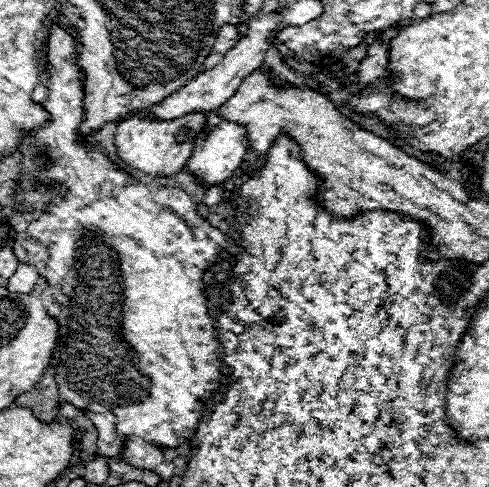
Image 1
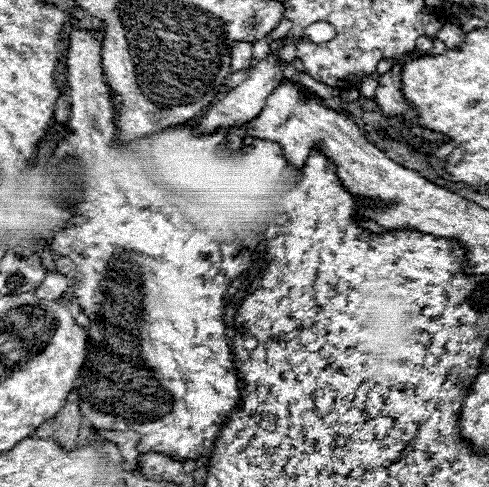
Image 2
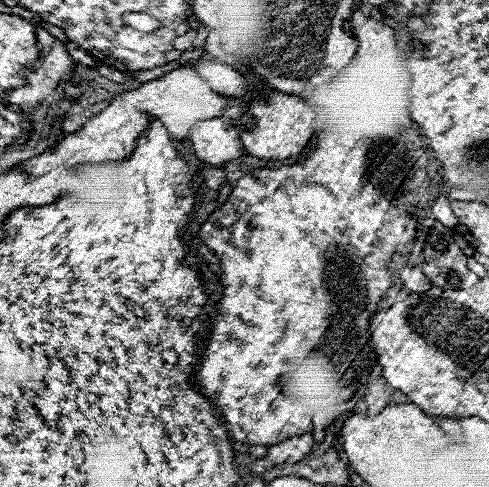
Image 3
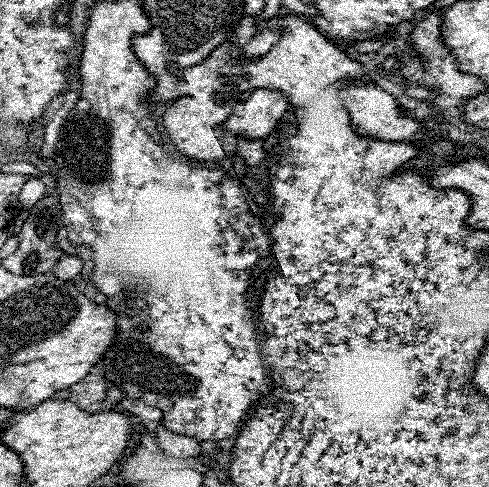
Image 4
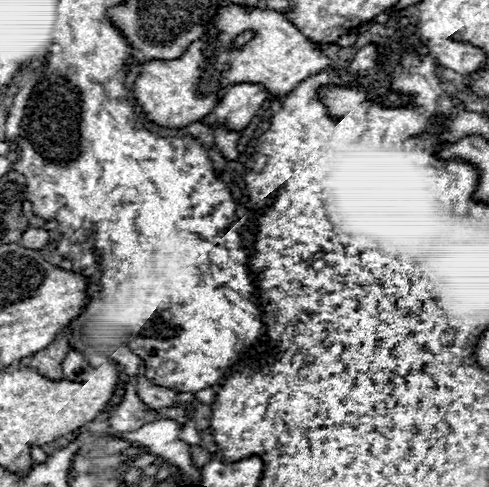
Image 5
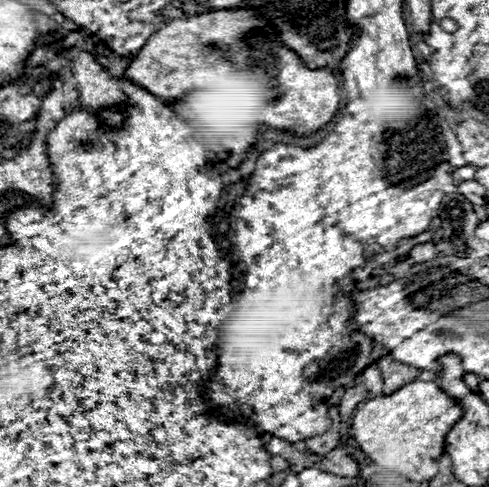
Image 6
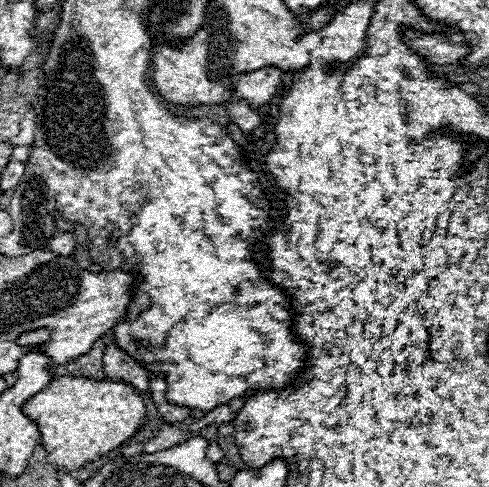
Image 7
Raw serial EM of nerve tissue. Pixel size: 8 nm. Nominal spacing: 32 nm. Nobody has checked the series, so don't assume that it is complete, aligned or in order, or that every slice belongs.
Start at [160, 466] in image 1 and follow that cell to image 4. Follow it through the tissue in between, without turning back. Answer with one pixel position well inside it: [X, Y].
[176, 445]

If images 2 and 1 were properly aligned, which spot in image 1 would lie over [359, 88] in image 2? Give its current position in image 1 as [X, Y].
[343, 62]

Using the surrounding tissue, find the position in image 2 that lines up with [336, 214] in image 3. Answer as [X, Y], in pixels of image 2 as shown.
[126, 236]

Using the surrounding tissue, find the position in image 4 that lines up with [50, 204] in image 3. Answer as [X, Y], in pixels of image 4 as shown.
[429, 187]

